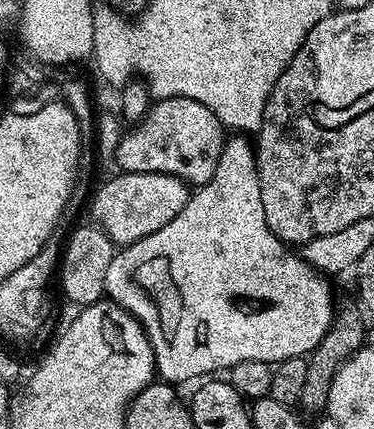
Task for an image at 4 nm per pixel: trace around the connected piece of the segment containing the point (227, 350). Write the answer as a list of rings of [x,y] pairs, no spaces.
[[[232,135],[227,138],[222,147],[222,155],[218,159],[218,168],[214,175],[210,175],[208,182],[199,186],[189,196],[186,207],[162,227],[162,231],[154,231],[154,235],[146,235],[146,239],[138,239],[138,243],[125,245],[119,251],[113,252],[110,271],[106,271],[106,283],[104,284],[105,294],[116,304],[127,309],[137,321],[144,327],[147,333],[154,359],[156,360],[156,373],[165,382],[177,383],[176,381],[192,381],[203,378],[205,375],[216,375],[221,371],[227,371],[234,367],[234,363],[242,363],[246,359],[258,359],[275,363],[285,361],[291,357],[307,358],[313,349],[326,335],[334,316],[334,304],[332,305],[332,289],[328,286],[329,278],[320,270],[315,269],[309,261],[295,248],[289,247],[285,242],[279,241],[270,231],[266,223],[266,211],[260,206],[260,184],[258,183],[258,171],[256,170],[256,150],[253,142],[244,135]]]

